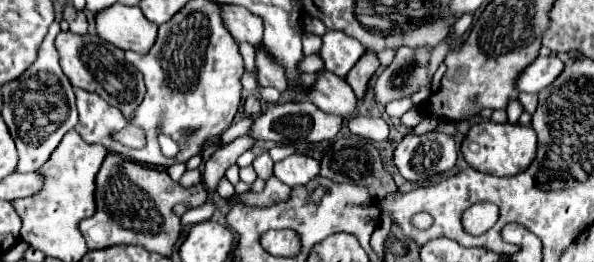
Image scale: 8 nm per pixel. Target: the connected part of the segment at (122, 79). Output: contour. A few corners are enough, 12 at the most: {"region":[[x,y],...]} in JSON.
{"region":[[56,36],[74,88],[132,114],[140,70],[100,36]]}

